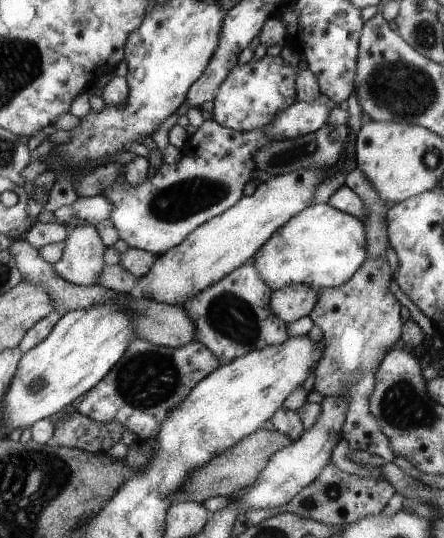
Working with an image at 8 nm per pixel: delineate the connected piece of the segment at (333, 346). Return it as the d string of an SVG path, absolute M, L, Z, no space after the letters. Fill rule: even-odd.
M367 257L345 284L334 288L319 288L318 303L309 315L321 329L323 343L327 345L327 353L323 355L323 361L319 361L319 369L314 371L317 377L313 391L319 391L324 397L348 391L346 420L340 431L340 440L332 453L332 462L348 474L359 475L364 472L349 460L350 453L355 450L380 455L385 463L393 462L396 458L390 439L382 432L370 410L370 395L374 390L377 368L395 341L400 339L404 324L401 318L402 305L388 288L392 275L386 257Z

